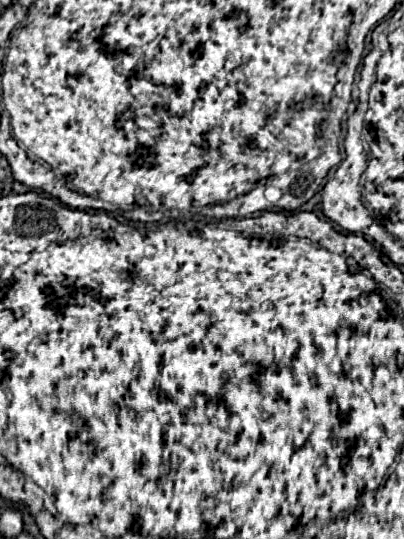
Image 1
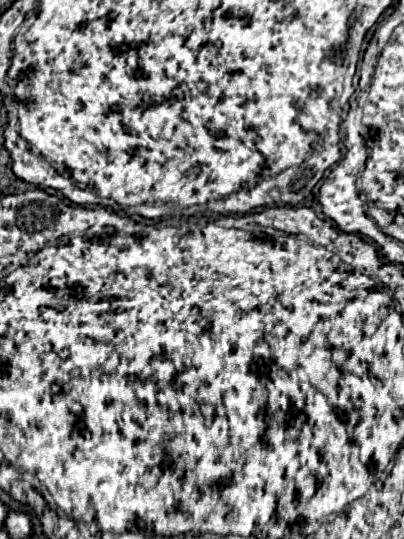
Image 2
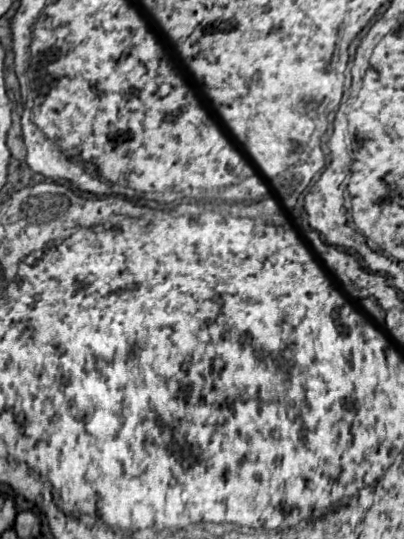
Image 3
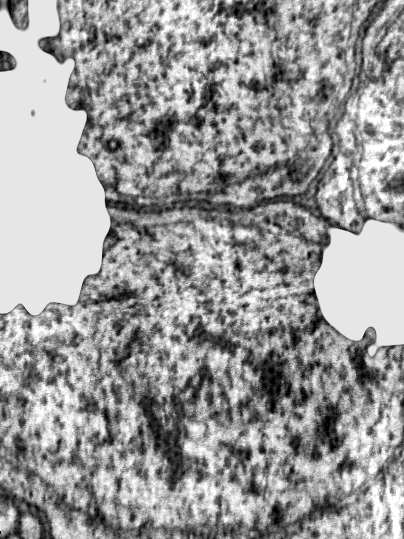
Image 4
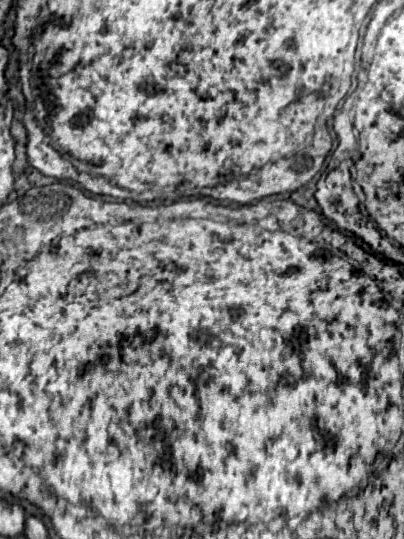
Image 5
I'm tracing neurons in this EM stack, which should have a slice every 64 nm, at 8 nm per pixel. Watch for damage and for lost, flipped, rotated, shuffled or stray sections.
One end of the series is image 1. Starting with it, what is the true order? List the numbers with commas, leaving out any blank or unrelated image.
1, 2, 3, 4, 5

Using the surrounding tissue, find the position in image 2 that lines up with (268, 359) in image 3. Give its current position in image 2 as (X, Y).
(256, 370)

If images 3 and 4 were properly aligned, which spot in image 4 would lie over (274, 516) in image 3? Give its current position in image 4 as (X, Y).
(266, 523)

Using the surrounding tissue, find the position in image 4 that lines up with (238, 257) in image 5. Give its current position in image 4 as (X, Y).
(238, 257)

